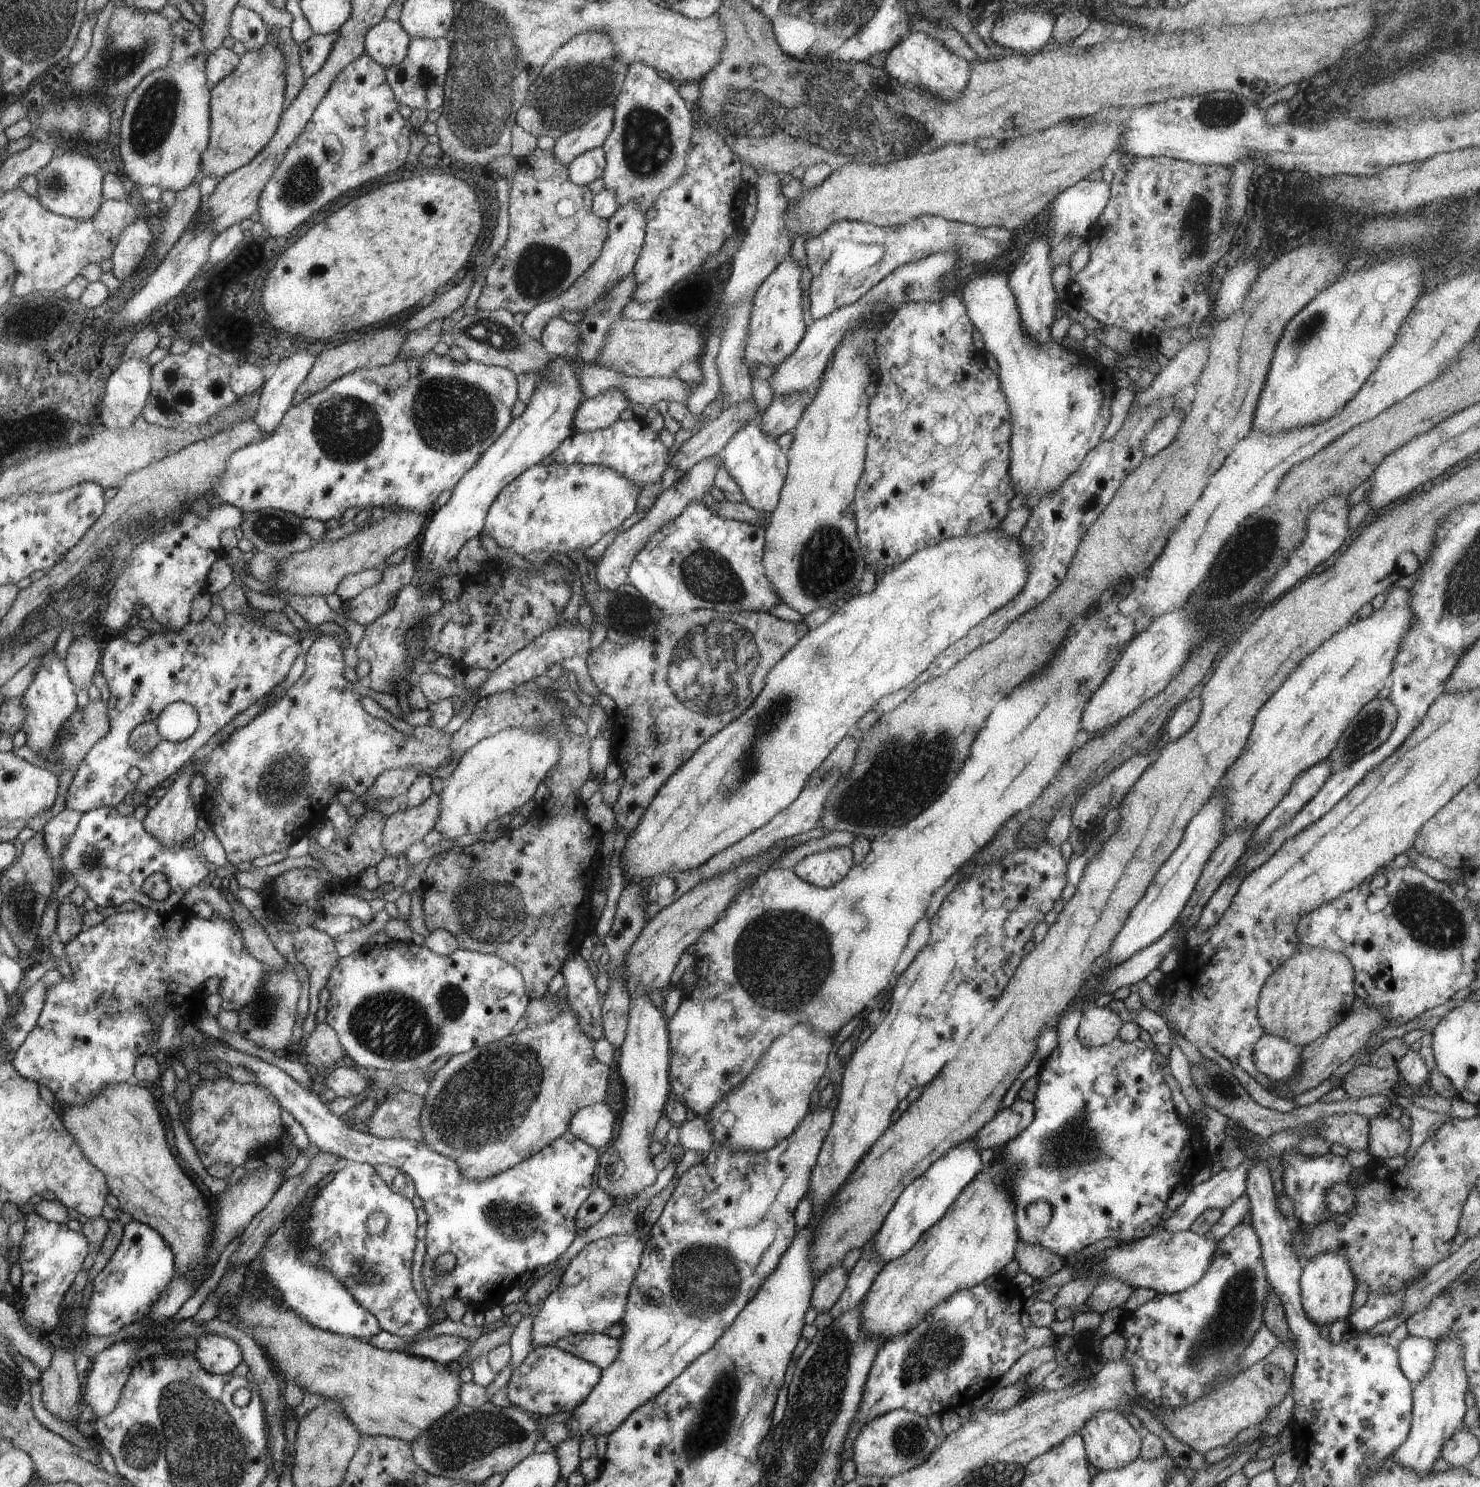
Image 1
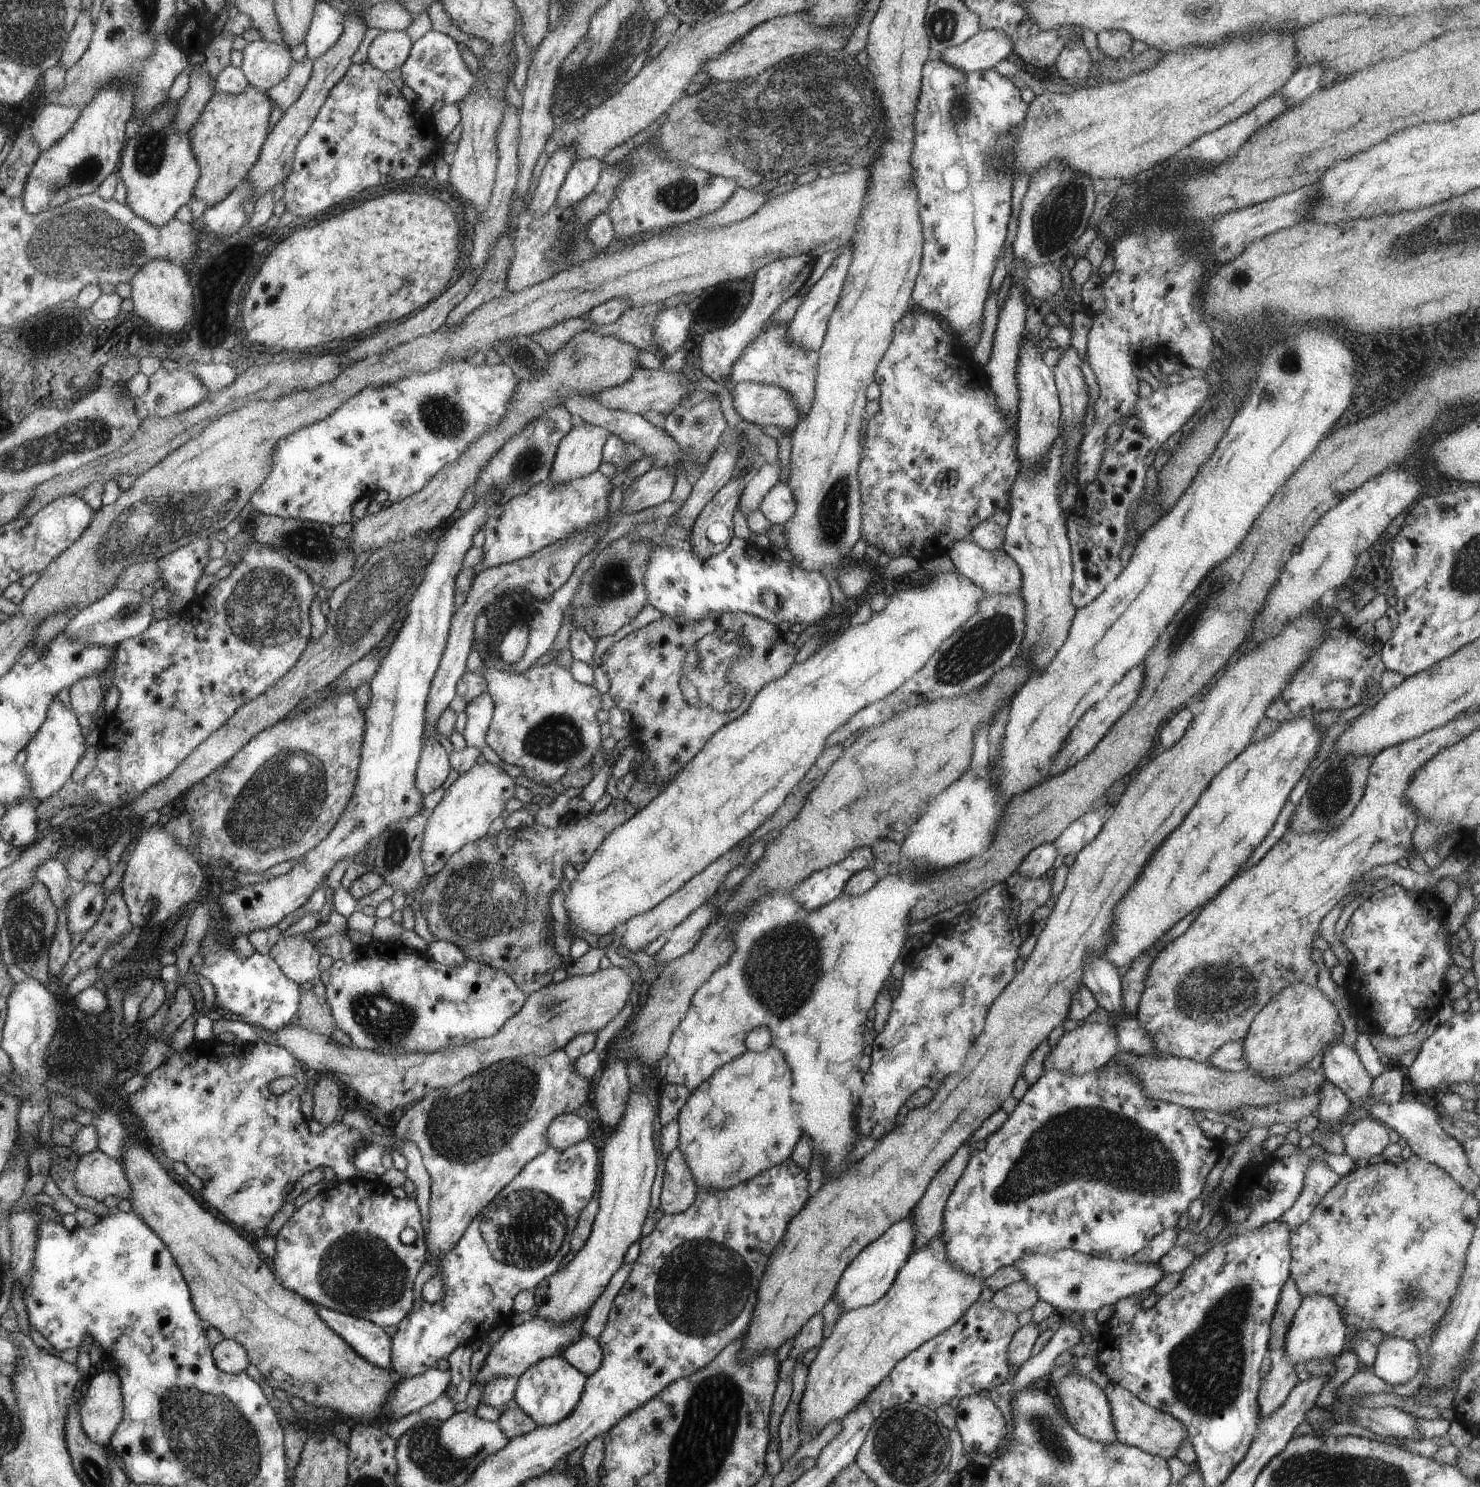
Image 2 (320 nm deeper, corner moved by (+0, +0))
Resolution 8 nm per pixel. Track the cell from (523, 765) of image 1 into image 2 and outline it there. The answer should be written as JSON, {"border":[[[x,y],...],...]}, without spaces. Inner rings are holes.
{"border":[[[496,759],[485,764],[476,763],[460,775],[444,793],[436,808],[428,812],[421,844],[421,857],[426,876],[440,873],[449,858],[474,840],[488,834],[490,824],[504,812],[506,802],[514,796],[514,780],[502,769]]]}

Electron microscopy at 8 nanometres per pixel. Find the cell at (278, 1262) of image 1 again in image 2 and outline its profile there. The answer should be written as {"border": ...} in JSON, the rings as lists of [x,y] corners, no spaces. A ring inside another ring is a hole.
{"border":[[[317,1305],[320,1317],[363,1359],[382,1369],[392,1368],[392,1338],[377,1323]]]}

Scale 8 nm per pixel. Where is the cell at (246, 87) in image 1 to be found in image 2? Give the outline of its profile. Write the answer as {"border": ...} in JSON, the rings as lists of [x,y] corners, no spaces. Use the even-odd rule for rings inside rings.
{"border":[[[252,85],[239,95],[215,92],[210,97],[200,120],[188,132],[193,155],[201,165],[201,180],[194,189],[195,199],[213,207],[249,176],[250,168],[261,156],[260,146],[269,136],[268,118],[272,116],[273,105],[269,95]]]}

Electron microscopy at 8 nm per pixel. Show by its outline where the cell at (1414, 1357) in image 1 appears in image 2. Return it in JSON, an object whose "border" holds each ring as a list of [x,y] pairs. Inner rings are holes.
{"border":[[[1386,1336],[1378,1346],[1373,1373],[1391,1385],[1401,1385],[1417,1380],[1420,1354],[1412,1341]]]}

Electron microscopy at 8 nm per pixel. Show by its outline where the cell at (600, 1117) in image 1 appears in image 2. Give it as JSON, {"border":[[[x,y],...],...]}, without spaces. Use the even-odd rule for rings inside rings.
{"border":[[[564,1113],[550,1124],[546,1135],[548,1145],[565,1151],[572,1145],[588,1139],[588,1122],[573,1113]]]}

